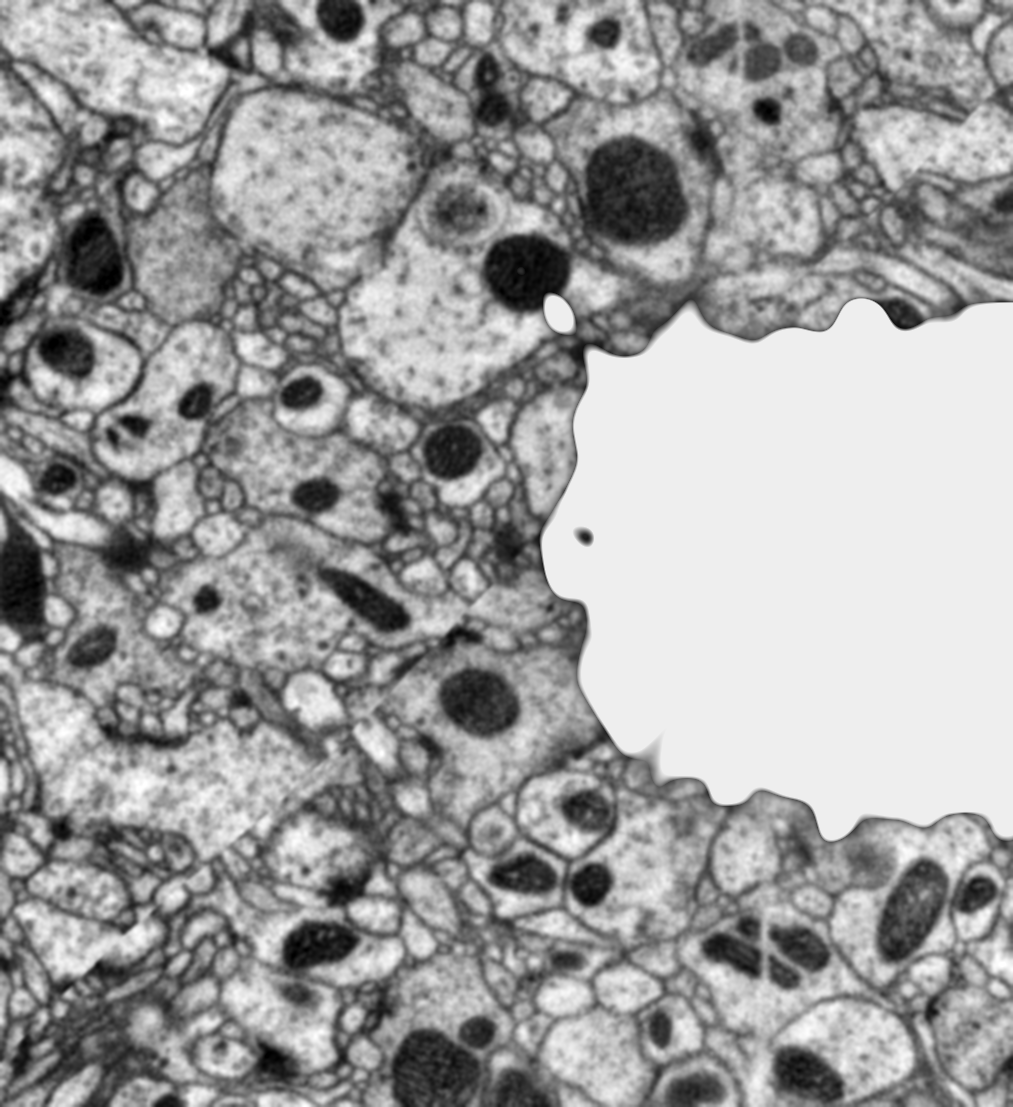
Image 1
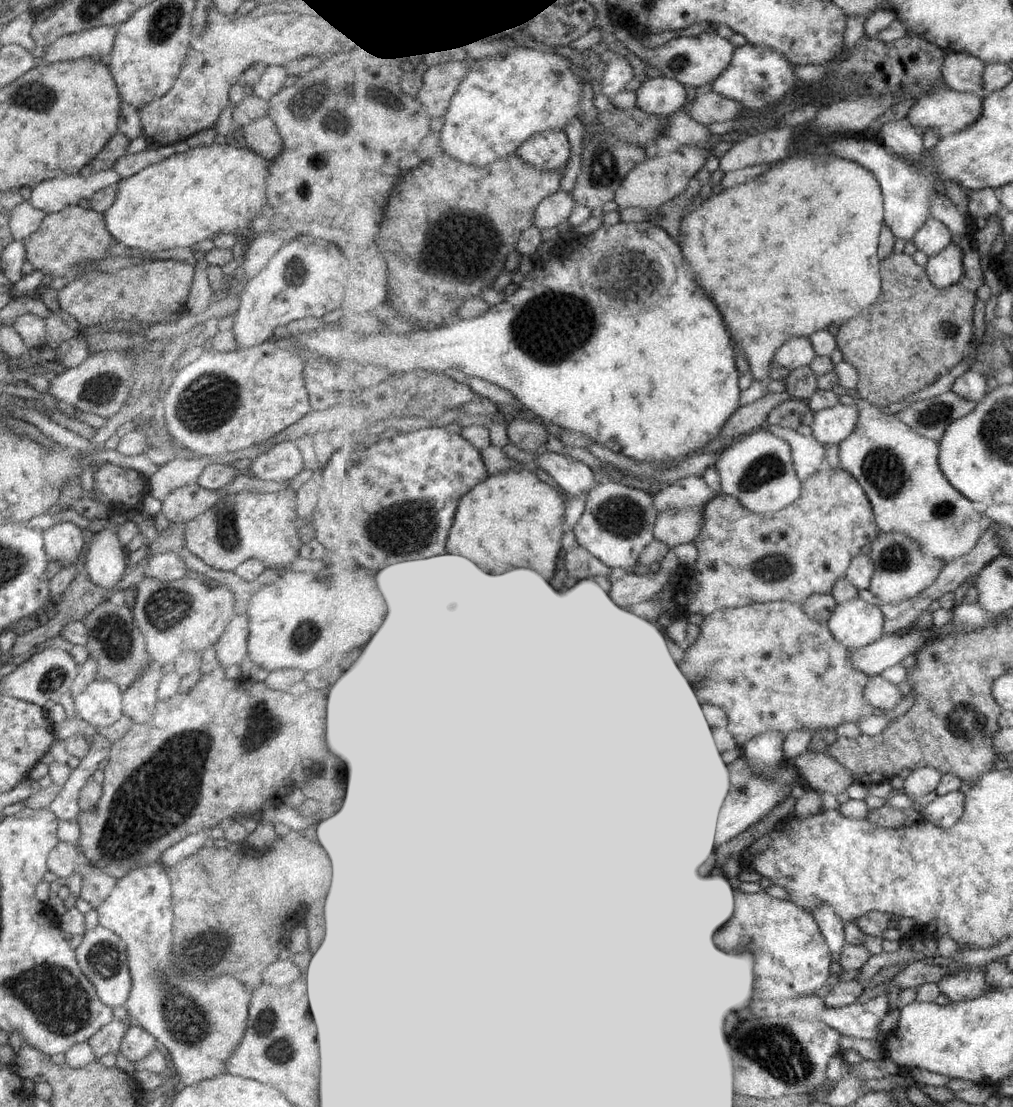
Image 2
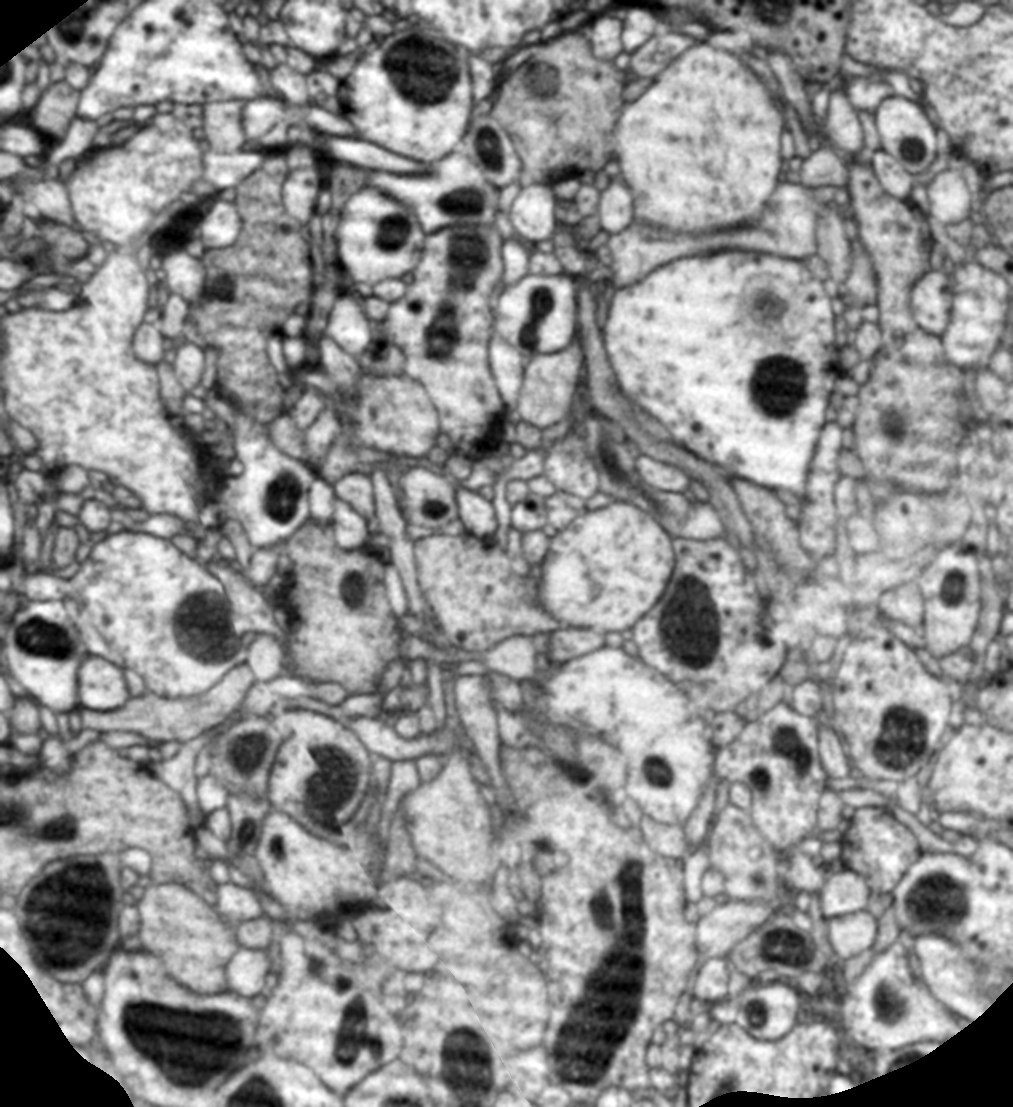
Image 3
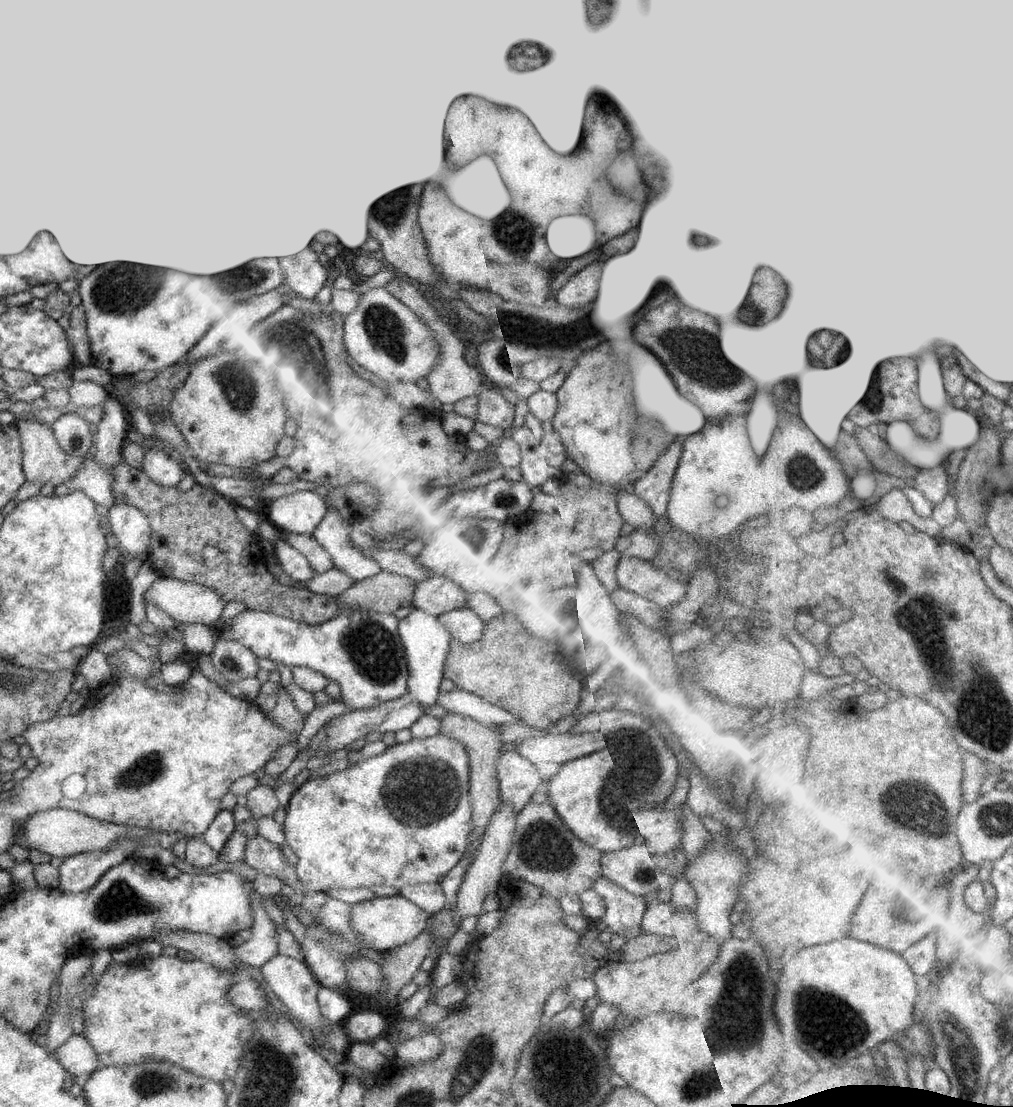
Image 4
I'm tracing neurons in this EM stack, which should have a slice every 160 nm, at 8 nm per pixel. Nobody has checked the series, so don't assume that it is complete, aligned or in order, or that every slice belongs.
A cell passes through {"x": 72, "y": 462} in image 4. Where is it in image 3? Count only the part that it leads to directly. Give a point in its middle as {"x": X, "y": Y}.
{"x": 221, "y": 120}

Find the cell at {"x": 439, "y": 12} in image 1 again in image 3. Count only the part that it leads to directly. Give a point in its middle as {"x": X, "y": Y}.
{"x": 893, "y": 178}

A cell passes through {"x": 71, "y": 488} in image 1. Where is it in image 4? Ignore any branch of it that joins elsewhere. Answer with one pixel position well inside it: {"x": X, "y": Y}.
{"x": 166, "y": 471}

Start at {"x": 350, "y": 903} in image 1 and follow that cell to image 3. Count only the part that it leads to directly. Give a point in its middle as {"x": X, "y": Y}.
{"x": 101, "y": 685}

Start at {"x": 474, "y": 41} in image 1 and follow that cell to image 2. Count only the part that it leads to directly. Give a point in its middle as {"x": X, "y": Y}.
{"x": 619, "y": 78}

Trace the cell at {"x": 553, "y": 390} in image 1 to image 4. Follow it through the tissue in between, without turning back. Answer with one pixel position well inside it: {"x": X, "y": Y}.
{"x": 618, "y": 408}

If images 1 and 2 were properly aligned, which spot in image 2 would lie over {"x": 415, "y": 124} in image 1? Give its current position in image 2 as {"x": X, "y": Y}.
{"x": 682, "y": 195}

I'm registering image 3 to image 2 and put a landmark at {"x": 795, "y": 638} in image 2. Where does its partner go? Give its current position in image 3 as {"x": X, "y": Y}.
{"x": 375, "y": 371}

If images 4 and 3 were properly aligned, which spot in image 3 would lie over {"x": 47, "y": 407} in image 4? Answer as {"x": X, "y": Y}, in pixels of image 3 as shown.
{"x": 281, "y": 79}

